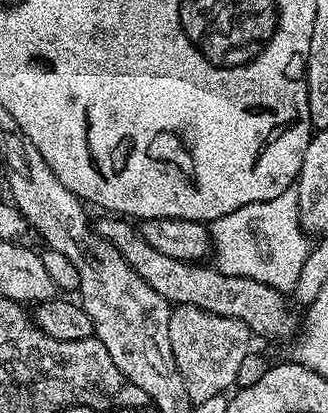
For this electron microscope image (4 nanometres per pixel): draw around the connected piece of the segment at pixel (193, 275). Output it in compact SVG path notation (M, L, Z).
M101 218L105 219L96 220L95 223L97 234L103 236L111 245L115 245L115 249L119 249L119 253L125 258L127 265L131 265L131 269L135 269L135 273L139 273L139 277L143 277L143 281L147 281L147 285L151 285L151 289L155 289L155 293L159 293L159 297L163 297L169 304L191 305L195 309L203 309L207 313L215 313L219 317L235 317L235 321L243 321L243 325L247 325L256 338L258 335L261 339L287 339L289 341L298 334L299 315L297 319L296 313L293 312L294 304L287 298L286 292L276 291L271 285L263 285L238 275L224 275L213 265L201 267L205 265L184 263L175 257L166 257L164 253L151 249L151 245L147 245L147 241L143 241L143 237L128 218Z

